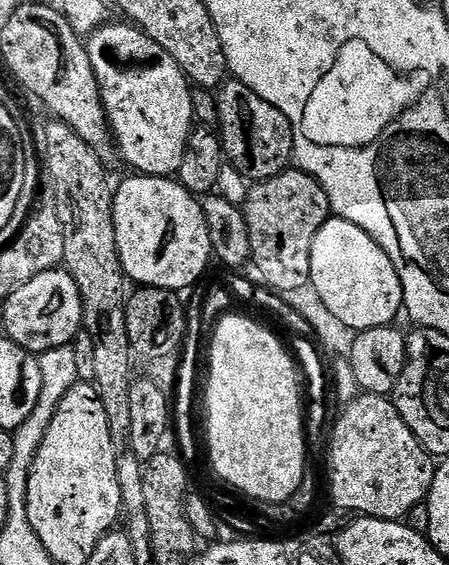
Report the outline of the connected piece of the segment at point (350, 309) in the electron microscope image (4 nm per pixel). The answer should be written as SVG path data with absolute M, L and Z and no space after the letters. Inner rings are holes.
M329 218L323 224L330 228L324 232L324 238L334 238L334 244L338 244L334 250L342 254L340 256L342 262L334 260L334 264L340 264L334 266L334 270L342 268L344 272L348 270L348 278L344 278L342 284L336 286L334 292L330 294L331 313L335 313L339 321L344 322L357 334L363 334L371 328L389 327L395 321L392 319L398 314L400 316L404 307L403 287L394 264L382 250L382 246L378 246L378 242L370 234L354 226L354 222ZM332 228L344 228L344 230L338 230L334 234Z

